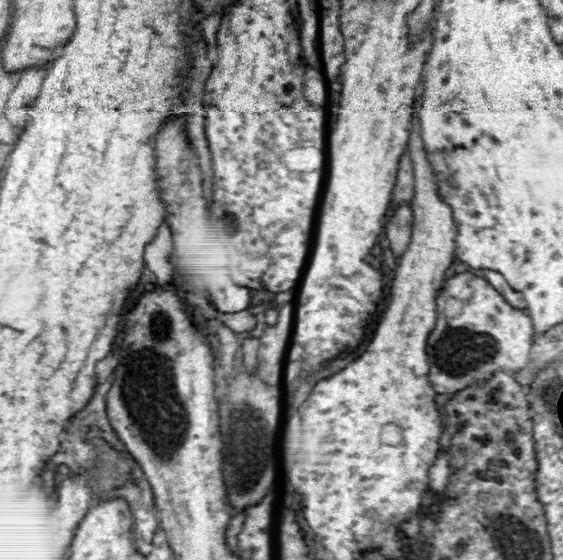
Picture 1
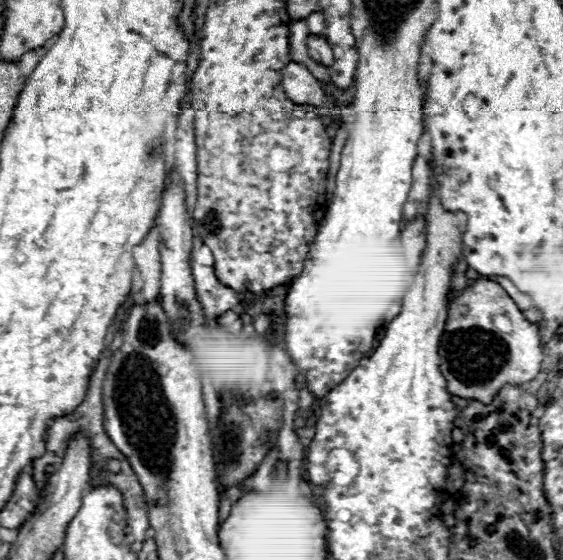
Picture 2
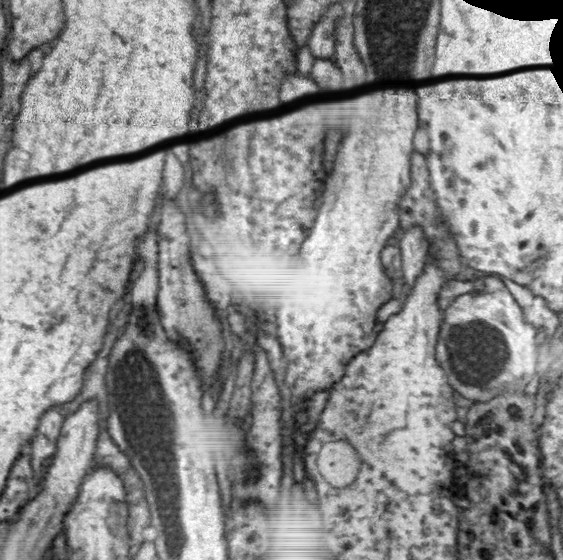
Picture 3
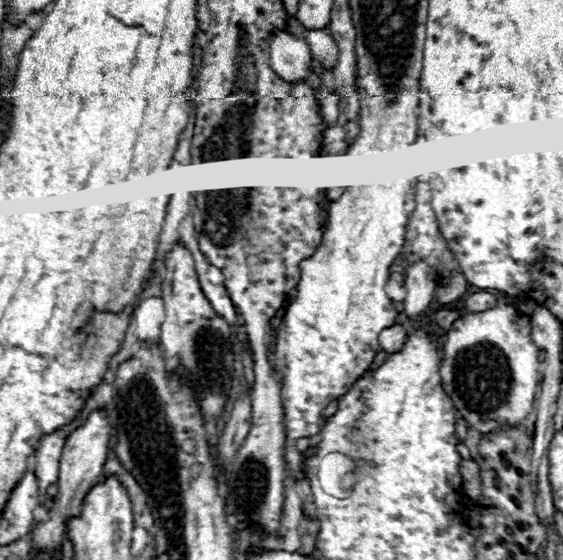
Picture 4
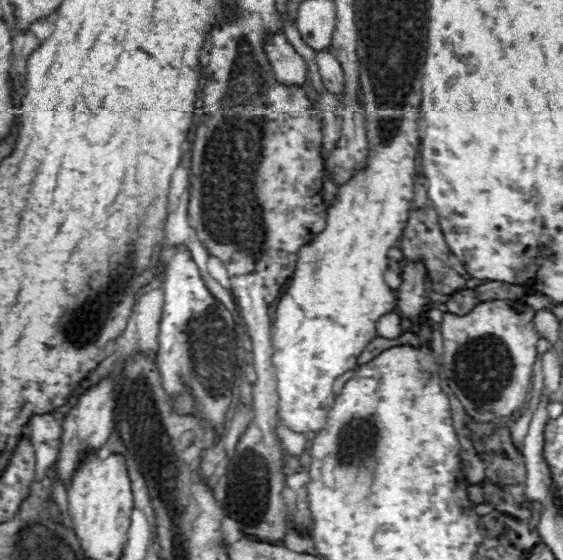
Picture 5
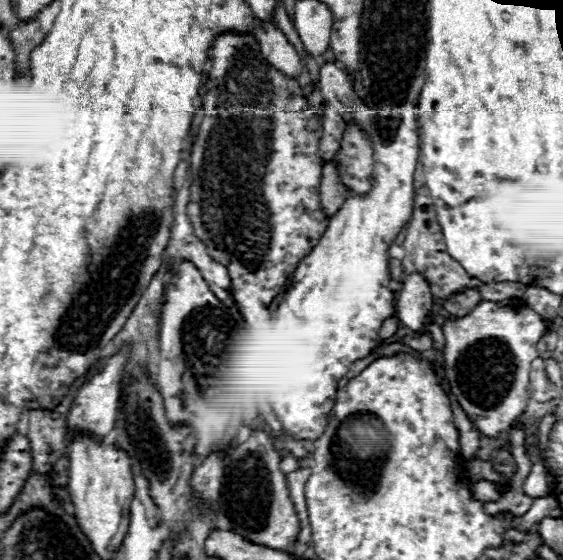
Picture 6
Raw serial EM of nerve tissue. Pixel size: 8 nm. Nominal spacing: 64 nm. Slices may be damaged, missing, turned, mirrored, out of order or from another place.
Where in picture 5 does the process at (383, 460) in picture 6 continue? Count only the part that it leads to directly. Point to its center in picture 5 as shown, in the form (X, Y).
(401, 511)

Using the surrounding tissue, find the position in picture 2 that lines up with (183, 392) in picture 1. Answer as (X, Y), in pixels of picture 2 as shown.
(170, 391)

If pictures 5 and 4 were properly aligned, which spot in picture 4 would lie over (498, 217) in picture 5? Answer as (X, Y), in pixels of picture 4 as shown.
(500, 228)

